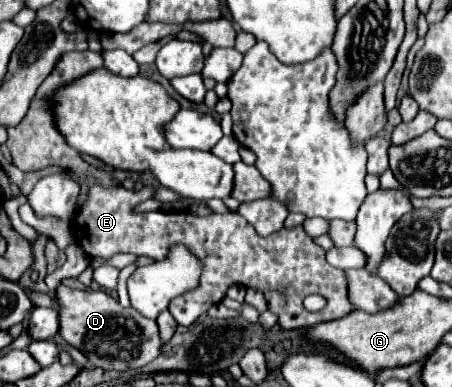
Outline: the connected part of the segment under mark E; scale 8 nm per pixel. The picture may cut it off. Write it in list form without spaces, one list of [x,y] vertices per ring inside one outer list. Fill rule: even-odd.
[[[90,183],[88,201],[72,221],[74,235],[90,257],[134,253],[150,259],[164,259],[172,243],[186,243],[192,247],[192,253],[196,253],[204,263],[204,273],[198,289],[172,299],[168,305],[168,311],[178,325],[192,325],[212,305],[218,305],[232,285],[244,285],[260,291],[266,297],[268,311],[278,317],[278,325],[284,331],[334,321],[354,311],[352,303],[348,303],[346,273],[326,261],[326,251],[314,243],[302,225],[292,229],[284,227],[268,237],[262,237],[242,215],[236,215],[236,211],[200,217],[190,211],[136,213],[136,205],[138,203],[132,201],[132,189],[104,189]],[[312,293],[320,293],[328,299],[328,305],[318,313],[308,313],[302,307],[302,299]]]

